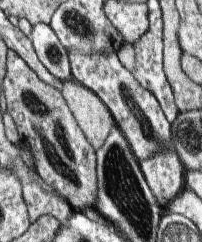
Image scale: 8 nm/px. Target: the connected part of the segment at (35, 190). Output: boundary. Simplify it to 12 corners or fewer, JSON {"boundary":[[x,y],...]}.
{"boundary":[[24,181],[33,220],[50,215],[64,223],[74,212],[68,201]]}

